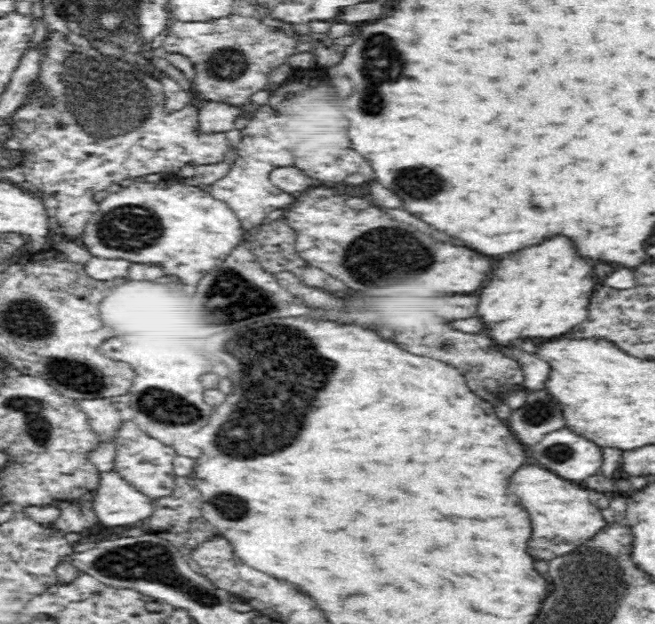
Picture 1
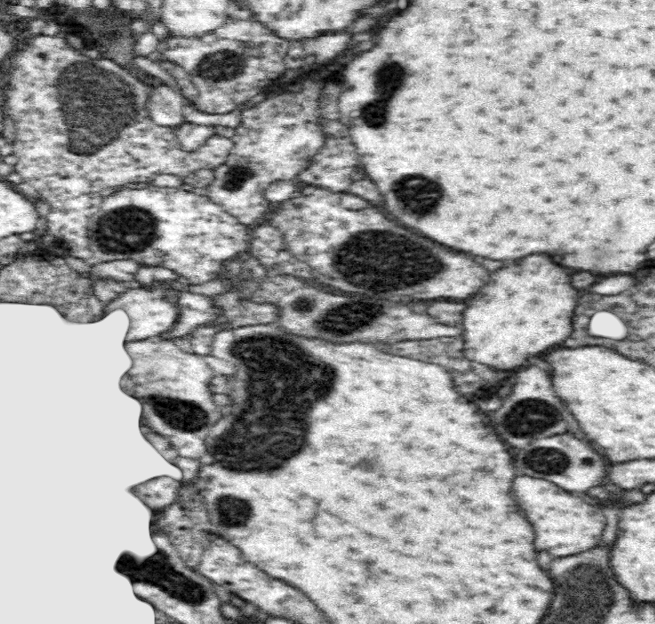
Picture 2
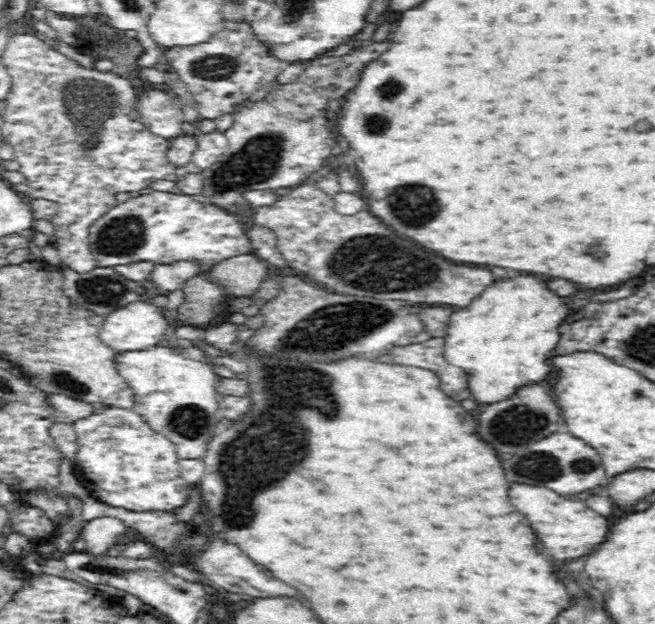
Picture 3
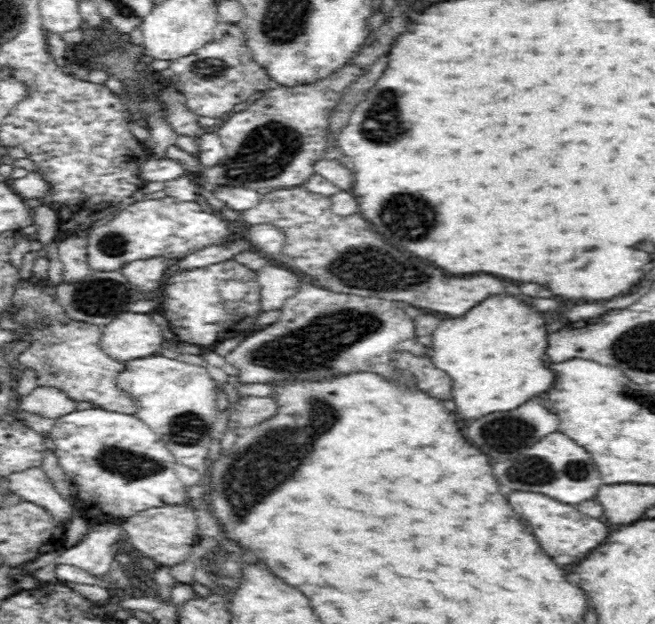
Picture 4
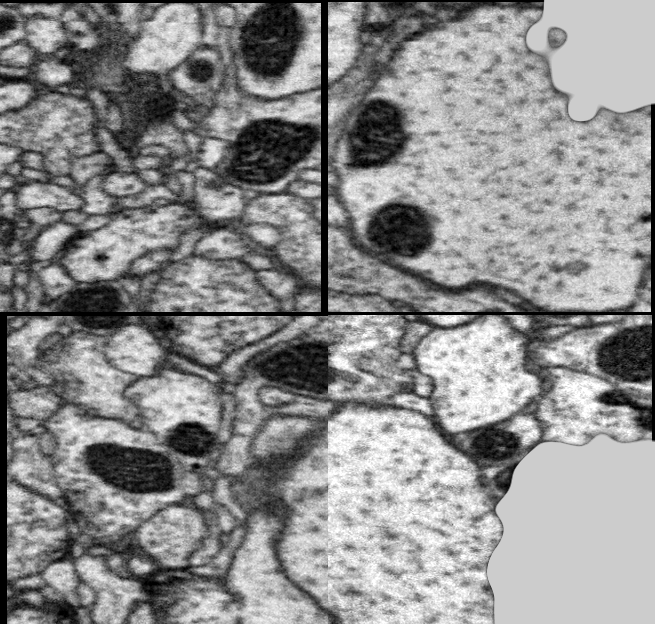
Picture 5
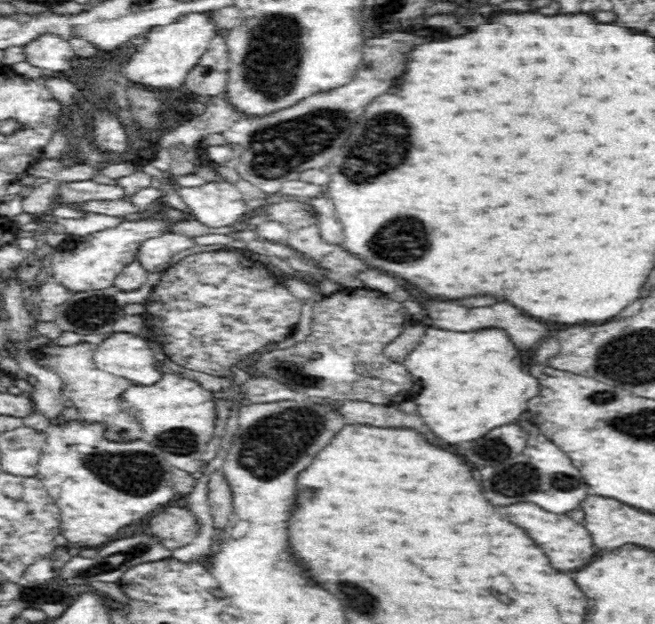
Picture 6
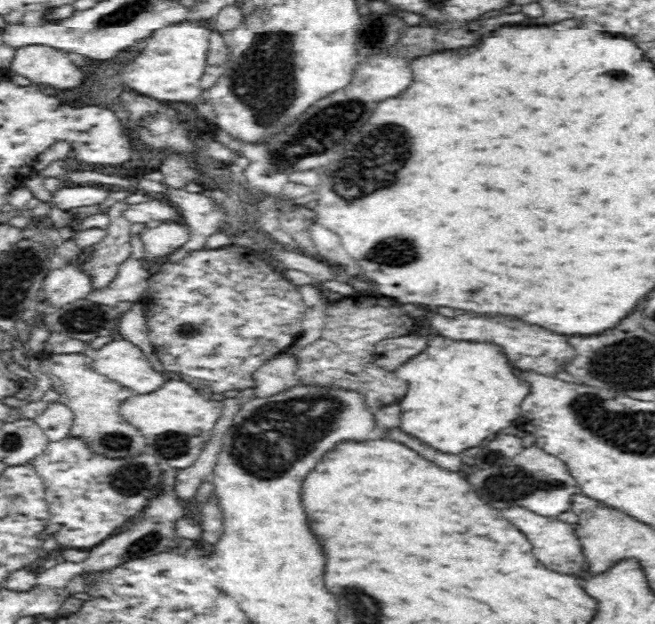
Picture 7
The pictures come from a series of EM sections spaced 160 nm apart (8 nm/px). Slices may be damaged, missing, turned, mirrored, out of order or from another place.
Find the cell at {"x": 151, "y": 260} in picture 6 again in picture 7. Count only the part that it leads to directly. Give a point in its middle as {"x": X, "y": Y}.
{"x": 159, "y": 242}

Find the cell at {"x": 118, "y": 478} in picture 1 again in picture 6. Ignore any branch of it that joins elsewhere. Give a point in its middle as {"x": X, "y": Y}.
{"x": 85, "y": 622}

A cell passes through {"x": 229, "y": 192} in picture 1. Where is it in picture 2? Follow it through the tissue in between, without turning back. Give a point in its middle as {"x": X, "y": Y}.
{"x": 276, "y": 139}

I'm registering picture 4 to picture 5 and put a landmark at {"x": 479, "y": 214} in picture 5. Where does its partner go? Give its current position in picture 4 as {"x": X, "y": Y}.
{"x": 484, "y": 212}

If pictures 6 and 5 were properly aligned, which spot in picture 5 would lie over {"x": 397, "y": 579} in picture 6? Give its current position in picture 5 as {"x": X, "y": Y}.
{"x": 393, "y": 581}

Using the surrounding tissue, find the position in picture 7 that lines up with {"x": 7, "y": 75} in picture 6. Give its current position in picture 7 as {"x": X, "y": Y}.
{"x": 7, "y": 75}

